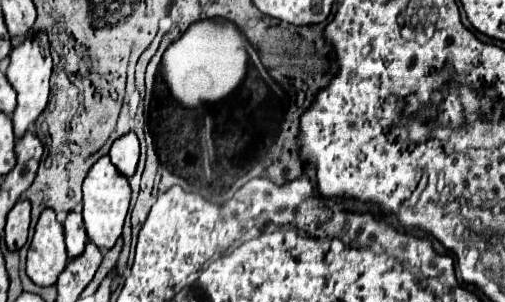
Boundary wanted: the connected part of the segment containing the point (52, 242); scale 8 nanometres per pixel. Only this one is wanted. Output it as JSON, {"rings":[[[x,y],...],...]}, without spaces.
{"rings":[[[42,211],[38,223],[36,223],[36,231],[28,249],[28,259],[26,259],[26,273],[28,277],[36,283],[36,285],[54,285],[58,275],[64,271],[68,263],[68,253],[66,253],[66,245],[64,245],[64,229],[62,223],[56,219],[56,211]]]}

